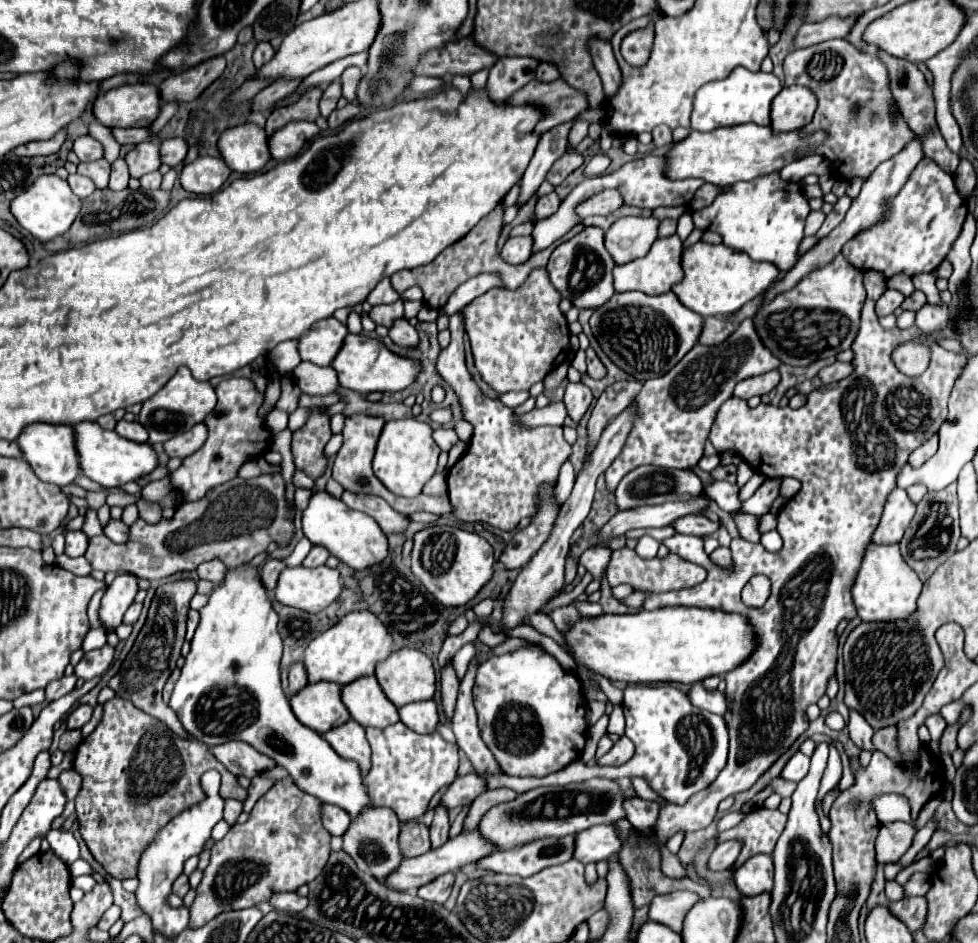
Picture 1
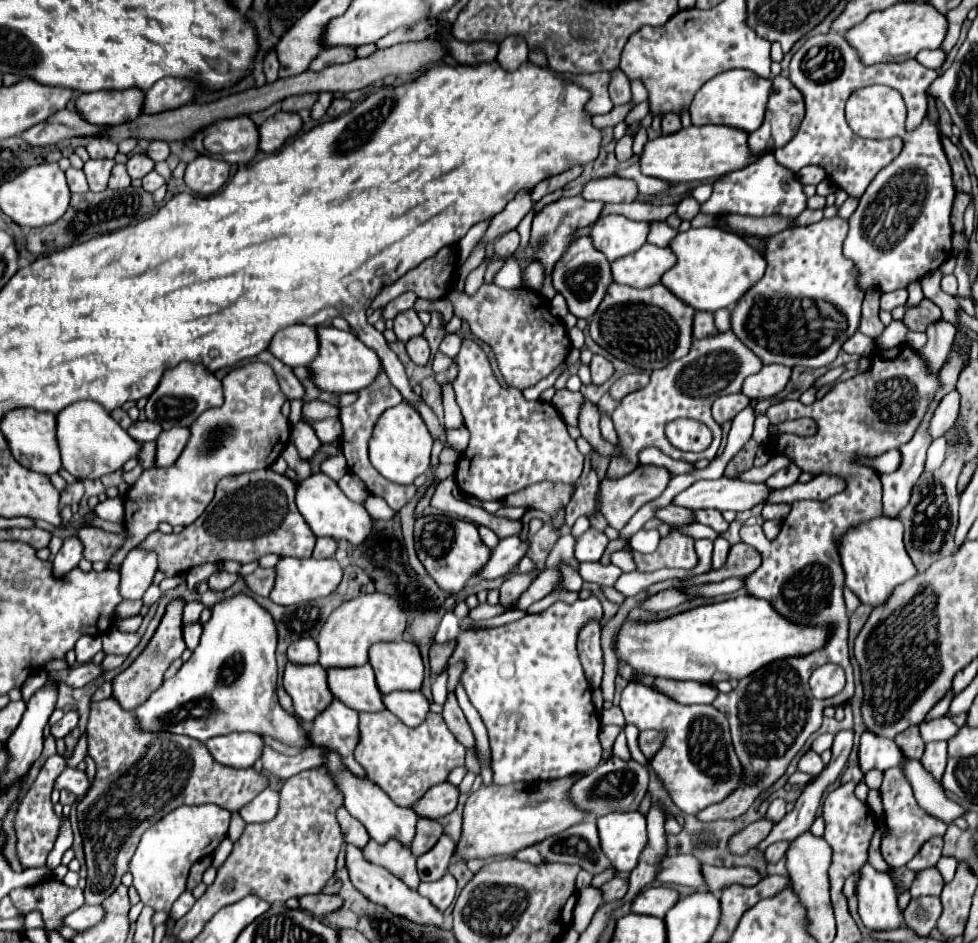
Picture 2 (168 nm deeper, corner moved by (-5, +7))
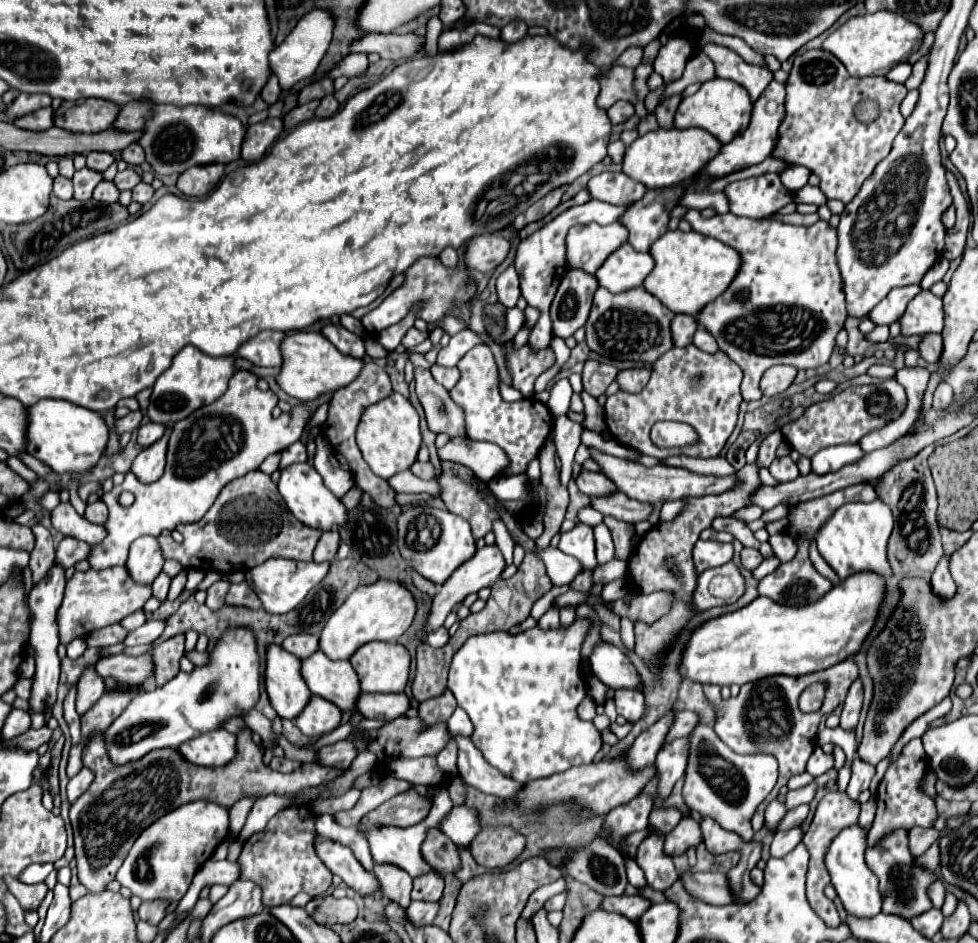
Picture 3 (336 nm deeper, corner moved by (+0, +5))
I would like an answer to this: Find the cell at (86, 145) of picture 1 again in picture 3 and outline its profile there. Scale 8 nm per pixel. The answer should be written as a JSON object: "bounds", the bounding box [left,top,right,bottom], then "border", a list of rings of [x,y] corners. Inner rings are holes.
{"bounds":[86,151,114,173],"border":[[[94,151],[94,153],[86,155],[86,167],[100,171],[100,173],[104,173],[112,165],[112,161],[114,161],[114,157],[106,151]]]}

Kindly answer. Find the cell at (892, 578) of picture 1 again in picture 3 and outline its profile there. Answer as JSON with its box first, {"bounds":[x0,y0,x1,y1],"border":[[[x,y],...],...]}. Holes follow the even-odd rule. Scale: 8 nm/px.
{"bounds":[816,499,892,579],"border":[[[880,499],[872,503],[846,503],[818,531],[816,545],[824,561],[836,571],[840,579],[848,579],[850,575],[862,571],[872,571],[888,579],[892,577],[892,567],[888,563],[888,539],[892,535],[892,529],[892,511]]]}

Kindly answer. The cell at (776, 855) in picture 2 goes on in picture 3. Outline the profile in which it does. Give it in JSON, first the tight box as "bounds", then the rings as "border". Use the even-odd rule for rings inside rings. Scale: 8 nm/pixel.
{"bounds":[770,827,802,857],"border":[[[794,827],[790,831],[780,831],[774,835],[774,841],[770,845],[770,857],[784,857],[788,851],[792,851],[802,841],[800,827]]]}

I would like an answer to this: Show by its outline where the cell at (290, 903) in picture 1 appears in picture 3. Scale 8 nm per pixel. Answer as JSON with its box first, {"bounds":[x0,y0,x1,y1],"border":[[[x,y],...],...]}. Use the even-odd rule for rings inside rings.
{"bounds":[304,895,358,925],"border":[[[332,895],[314,897],[304,909],[316,923],[322,923],[322,925],[352,923],[358,915],[356,901],[350,897],[344,897],[344,899],[336,899]]]}

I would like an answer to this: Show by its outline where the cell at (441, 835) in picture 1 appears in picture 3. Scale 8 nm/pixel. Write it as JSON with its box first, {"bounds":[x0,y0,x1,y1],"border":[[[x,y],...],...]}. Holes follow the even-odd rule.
{"bounds":[412,869,444,901],"border":[[[432,869],[420,877],[414,879],[414,891],[412,899],[422,899],[422,901],[438,901],[444,891],[444,877],[440,871]]]}

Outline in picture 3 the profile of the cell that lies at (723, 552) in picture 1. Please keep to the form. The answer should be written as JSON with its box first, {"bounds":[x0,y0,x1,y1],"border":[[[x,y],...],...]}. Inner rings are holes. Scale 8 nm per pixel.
{"bounds":[740,547,764,571],"border":[[[744,547],[744,549],[740,551],[740,563],[742,563],[742,567],[748,569],[748,571],[756,569],[762,561],[764,561],[764,559],[762,559],[762,555],[760,555],[756,549],[746,549],[746,547]]]}

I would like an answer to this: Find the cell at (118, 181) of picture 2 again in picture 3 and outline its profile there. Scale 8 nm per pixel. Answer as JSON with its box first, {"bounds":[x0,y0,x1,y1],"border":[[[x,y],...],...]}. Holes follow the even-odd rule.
{"bounds":[94,181,120,203],"border":[[[100,181],[98,187],[94,189],[94,199],[102,201],[102,203],[114,203],[114,201],[118,201],[118,195],[120,195],[120,191],[112,181]]]}

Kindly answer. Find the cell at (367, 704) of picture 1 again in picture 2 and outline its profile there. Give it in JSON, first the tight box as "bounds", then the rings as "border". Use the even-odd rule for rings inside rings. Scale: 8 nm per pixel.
{"bounds":[327,665,385,711],"border":[[[371,665],[351,669],[327,669],[327,685],[333,697],[337,697],[355,711],[385,709]]]}

